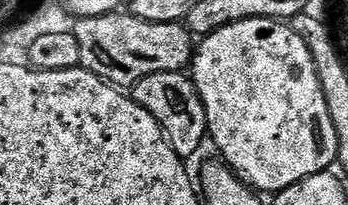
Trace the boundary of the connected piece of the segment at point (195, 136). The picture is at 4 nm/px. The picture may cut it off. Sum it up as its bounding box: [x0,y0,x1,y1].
[130,71,208,159]

